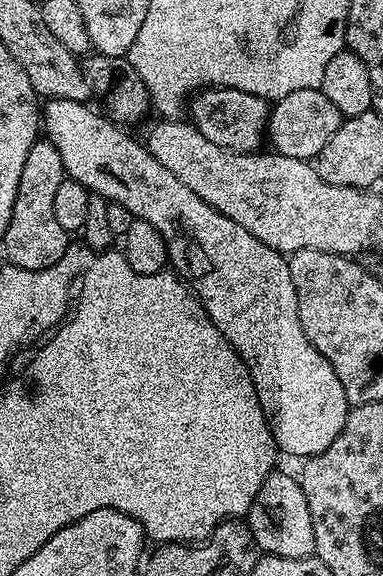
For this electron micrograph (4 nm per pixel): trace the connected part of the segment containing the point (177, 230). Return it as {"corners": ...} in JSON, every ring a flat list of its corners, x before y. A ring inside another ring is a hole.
{"corners":[[51,98,41,111,40,122,45,137,56,148,56,152,60,152,67,178,75,178,84,184,91,194,124,204,124,208,128,208,135,218,152,224,152,228,164,236,173,273,189,286,208,312,212,324,216,324,218,331,244,360,279,451,283,455,291,454,297,460,324,452,324,448,328,448,328,444,340,436,340,428,344,428,344,420,352,407,346,401,336,372,332,372,332,364,328,364,328,360,316,352,308,336,304,336,304,328,300,328,296,288,292,284,289,261,277,250,268,248,268,244,256,240,252,232,240,228,236,220,228,220,228,216,218,214,216,208,200,200,200,196,196,196,188,184,180,184,176,176,167,173,163,164,139,139,137,142,132,135,125,134,122,131,125,129,119,123,110,121,105,113,97,109,94,111,92,107,76,100]]}

